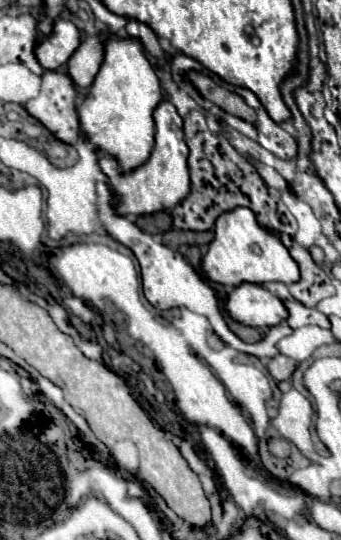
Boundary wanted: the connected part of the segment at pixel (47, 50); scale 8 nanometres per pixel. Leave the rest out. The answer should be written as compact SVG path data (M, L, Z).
M59 17L53 23L53 31L37 41L35 57L43 69L61 71L77 47L79 47L77 27L69 19Z

